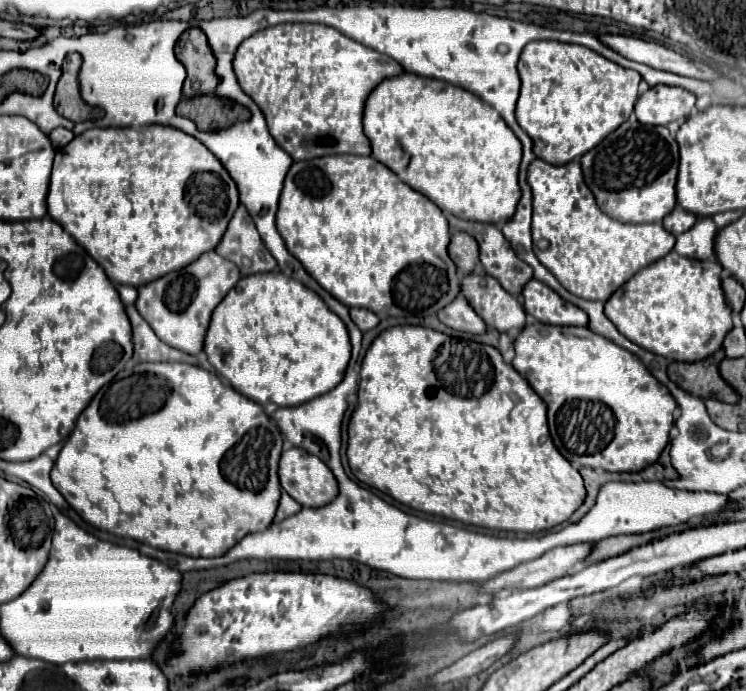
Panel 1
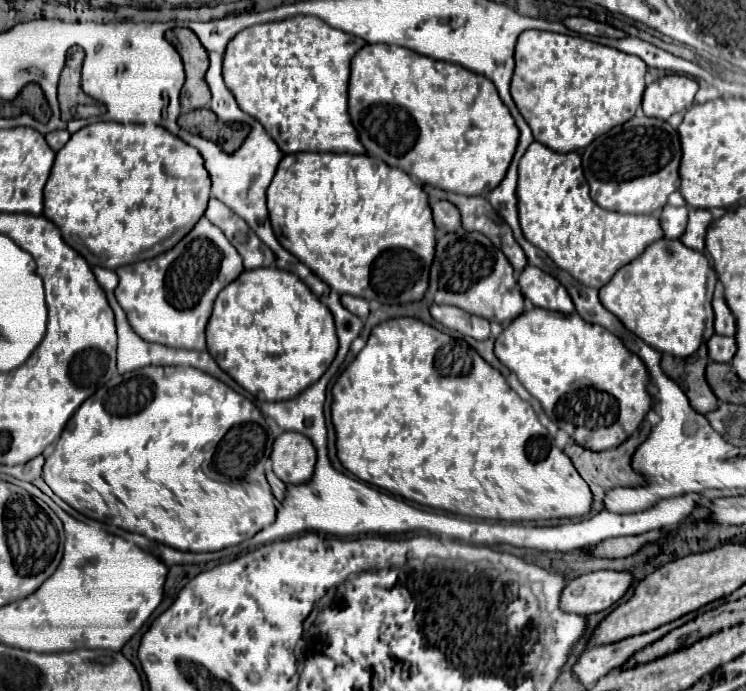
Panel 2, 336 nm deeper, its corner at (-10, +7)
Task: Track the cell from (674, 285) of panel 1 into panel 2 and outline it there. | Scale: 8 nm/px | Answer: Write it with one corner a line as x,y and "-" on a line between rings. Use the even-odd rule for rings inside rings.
660,239
600,289
600,301
656,351
688,357
714,335
712,295
716,281
716,271
704,253
688,249
680,239

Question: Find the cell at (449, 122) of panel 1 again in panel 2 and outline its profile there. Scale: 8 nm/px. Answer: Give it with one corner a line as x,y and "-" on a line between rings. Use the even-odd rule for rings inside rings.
380,43
366,45
352,59
348,93
352,123
358,129
366,151
380,157
384,163
414,175
420,183
460,195
486,195
506,177
520,131
508,107
500,101
496,87
482,75
466,71
460,65
434,61
404,47

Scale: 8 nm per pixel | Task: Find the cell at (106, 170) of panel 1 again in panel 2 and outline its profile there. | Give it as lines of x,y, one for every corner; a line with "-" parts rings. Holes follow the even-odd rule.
92,123
86,125
84,129
80,129
78,133
74,133
70,137
70,141
56,153
56,161
50,173
50,179
44,187
44,215
54,221
64,237
64,241
76,249
90,265
100,265
100,267
108,267
108,269
118,269
122,265
130,265
136,261
144,261
144,259
152,259
168,249
172,249
184,235
188,235
188,231
192,231
192,227
200,221
200,217
204,217
208,201
210,201
210,175
204,167
204,159
200,155
200,151
196,147
190,147
186,141
182,141
180,137
172,135
170,131
166,131
160,125
120,125
120,123

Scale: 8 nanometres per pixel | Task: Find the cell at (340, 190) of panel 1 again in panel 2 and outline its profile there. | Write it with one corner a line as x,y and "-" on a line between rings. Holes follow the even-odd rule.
290,153
290,155
284,155
268,187
268,215
274,227
276,239
282,243
282,247
288,249
292,255
296,255
306,267
312,269
312,273
316,273
324,283
328,283
340,295
354,295
354,297
364,297
368,301
376,299
380,303
400,305
400,303
420,301
428,291
430,265
436,255
436,229
432,221
432,209
430,209
428,195
424,193
422,185
398,167
390,167
384,161
372,155
366,155
366,153
364,155
350,155
350,153

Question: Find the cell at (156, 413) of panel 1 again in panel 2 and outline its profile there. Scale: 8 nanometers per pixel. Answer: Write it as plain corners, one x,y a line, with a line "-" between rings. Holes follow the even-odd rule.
150,365
150,367
132,369
128,373
112,377
104,387
100,387
92,397
88,397
80,405
76,415
72,415
72,419
66,423
62,437
56,443
56,451
46,459
42,477
60,499
64,499
70,507
74,507
78,513
82,513
90,519
96,519
96,521
102,521
108,525
116,525
130,533
146,535
148,539
152,539
156,543
164,543
168,547
174,547
180,551
194,551
194,553
218,551
218,549
238,545
238,543
254,537
260,529
268,527
276,519
274,495
272,495
272,489
270,489
270,485
266,481
266,473
264,473
264,463
270,459
272,445
274,445
274,435
266,423
266,417
260,413
260,409
248,397
230,389
220,379
206,375
204,371
194,369
194,367
180,367
180,365
178,367
174,367
174,365
152,367

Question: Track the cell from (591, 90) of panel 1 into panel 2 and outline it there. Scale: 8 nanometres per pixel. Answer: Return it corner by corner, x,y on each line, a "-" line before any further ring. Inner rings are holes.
524,31
516,45
516,69
512,77
512,99
532,127
538,143
558,153
570,153
588,147
596,137
608,133
612,127
626,123
634,117
644,93
646,63
618,49
588,41
584,37
570,37
546,31

